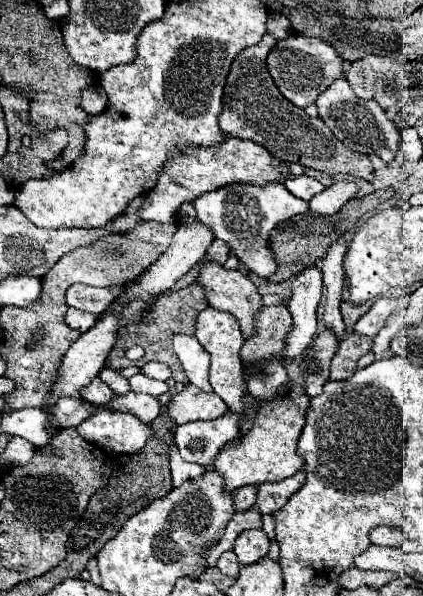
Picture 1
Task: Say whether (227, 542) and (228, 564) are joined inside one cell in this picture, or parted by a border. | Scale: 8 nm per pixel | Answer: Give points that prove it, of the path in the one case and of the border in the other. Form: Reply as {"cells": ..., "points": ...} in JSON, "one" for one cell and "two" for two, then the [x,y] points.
{"cells":"two","points":[[216,567],[218,559],[226,551],[233,550]]}

